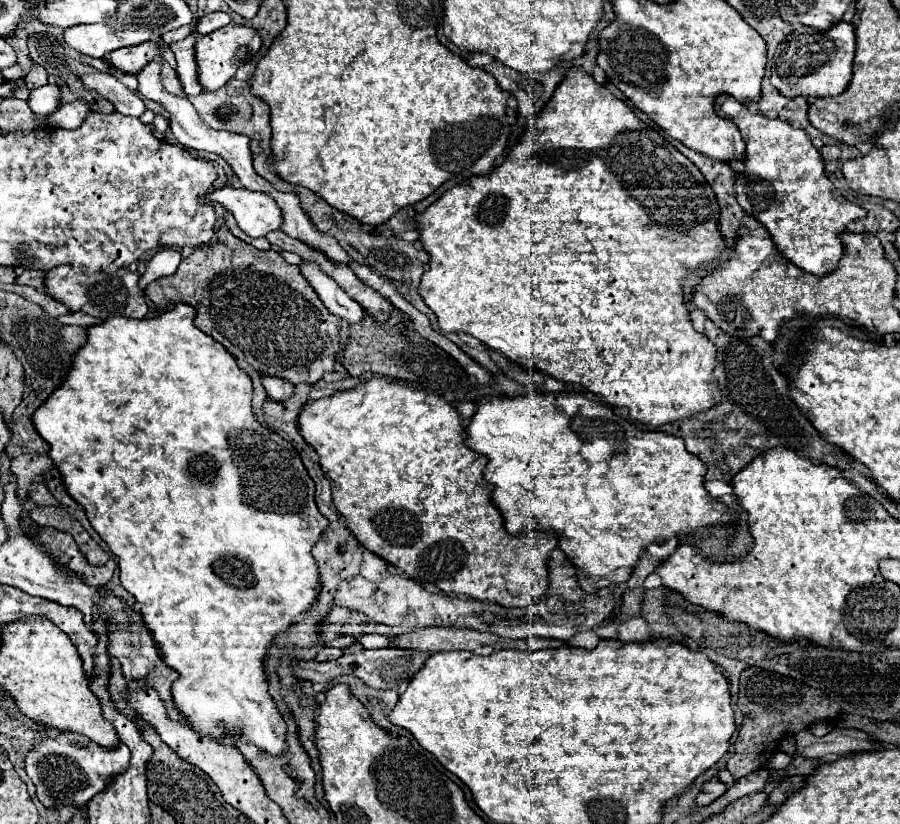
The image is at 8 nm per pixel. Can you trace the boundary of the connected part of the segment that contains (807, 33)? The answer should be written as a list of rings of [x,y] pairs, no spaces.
[[[839,22],[829,30],[819,32],[817,28],[803,28],[801,32],[787,34],[775,50],[771,84],[783,96],[805,96],[805,98],[827,98],[839,96],[851,82],[851,66],[855,56],[855,28],[849,22]]]

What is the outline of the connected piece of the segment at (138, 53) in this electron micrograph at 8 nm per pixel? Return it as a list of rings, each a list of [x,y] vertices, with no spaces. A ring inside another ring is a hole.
[[[143,42],[139,46],[131,46],[131,48],[117,48],[113,50],[107,60],[119,68],[121,72],[133,74],[139,72],[147,62],[161,58],[163,50],[159,48],[159,42]]]

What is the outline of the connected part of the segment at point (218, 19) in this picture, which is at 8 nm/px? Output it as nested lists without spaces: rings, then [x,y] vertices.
[[[211,12],[211,14],[205,14],[201,20],[199,20],[199,26],[197,26],[197,32],[199,34],[209,34],[217,28],[223,28],[231,22],[231,16],[225,14],[225,12]]]

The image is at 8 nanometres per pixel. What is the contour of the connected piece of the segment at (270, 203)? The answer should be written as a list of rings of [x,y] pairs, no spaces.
[[[223,186],[213,190],[209,194],[209,200],[225,206],[225,210],[229,210],[235,216],[239,228],[251,238],[267,236],[269,232],[281,230],[283,226],[281,210],[275,204],[275,200],[267,194]]]

